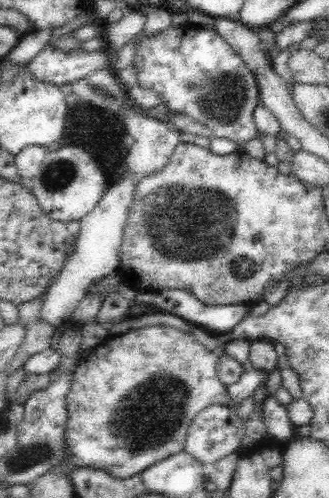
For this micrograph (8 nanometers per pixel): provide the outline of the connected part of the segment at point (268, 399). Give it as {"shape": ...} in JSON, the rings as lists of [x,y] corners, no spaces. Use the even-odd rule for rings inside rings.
{"shape":[[[266,396],[262,402],[262,417],[267,426],[267,436],[274,442],[285,442],[293,434],[296,427],[289,418],[287,407],[280,404],[275,396]]]}

